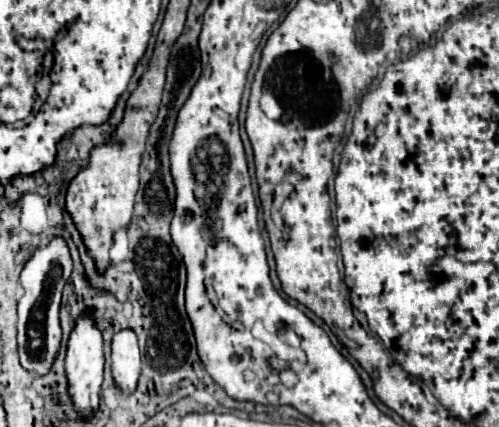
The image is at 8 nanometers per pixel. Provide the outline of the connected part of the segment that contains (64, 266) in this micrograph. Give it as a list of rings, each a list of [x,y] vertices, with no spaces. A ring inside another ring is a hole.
[[[53,238],[45,248],[37,248],[33,258],[25,264],[21,272],[21,284],[25,288],[23,298],[19,300],[19,320],[17,320],[17,350],[19,362],[27,372],[45,376],[53,366],[53,360],[61,346],[61,328],[59,328],[59,308],[61,308],[61,290],[69,280],[73,270],[69,250],[63,238]]]

